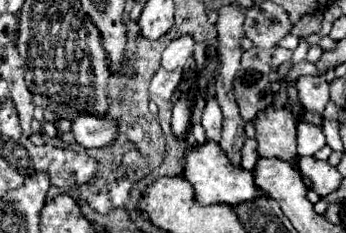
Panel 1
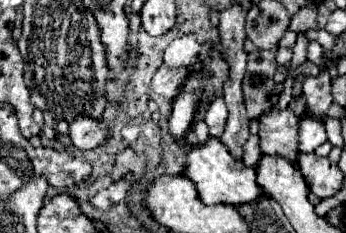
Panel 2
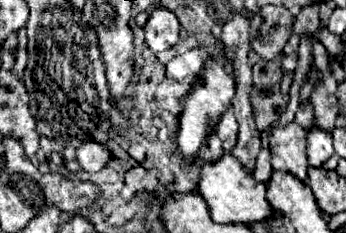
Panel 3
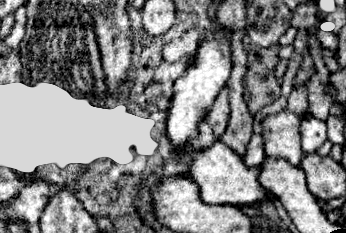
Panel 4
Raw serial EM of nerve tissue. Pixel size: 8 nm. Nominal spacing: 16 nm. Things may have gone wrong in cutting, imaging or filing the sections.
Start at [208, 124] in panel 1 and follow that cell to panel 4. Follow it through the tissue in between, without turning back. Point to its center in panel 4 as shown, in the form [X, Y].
[219, 118]

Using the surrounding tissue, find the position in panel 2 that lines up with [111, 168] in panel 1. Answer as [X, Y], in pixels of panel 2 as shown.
[107, 169]

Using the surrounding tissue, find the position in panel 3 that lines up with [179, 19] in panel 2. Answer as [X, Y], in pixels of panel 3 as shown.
[182, 36]

